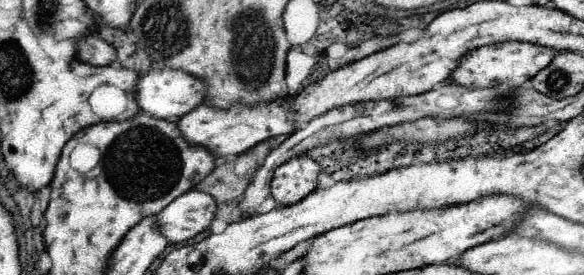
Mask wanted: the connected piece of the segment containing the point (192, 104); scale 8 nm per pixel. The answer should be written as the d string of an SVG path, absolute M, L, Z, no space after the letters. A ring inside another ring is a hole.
M153 68L147 74L139 74L139 80L137 80L137 104L139 104L141 112L145 112L157 120L177 122L185 114L199 108L199 104L203 106L205 104L203 98L205 98L205 84L181 70L165 68L165 70L157 72Z

